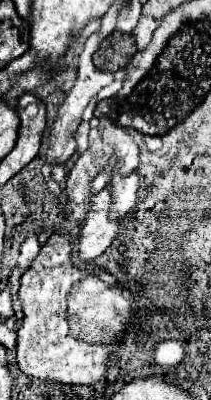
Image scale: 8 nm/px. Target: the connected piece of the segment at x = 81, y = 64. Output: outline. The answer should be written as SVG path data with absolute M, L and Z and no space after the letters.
M80 54L80 60L78 60L78 80L72 88L72 92L66 96L64 104L60 106L58 110L58 118L52 126L52 132L50 132L50 150L46 154L46 162L48 164L54 164L54 162L66 162L74 152L76 152L76 128L78 124L82 122L82 112L84 108L90 104L90 100L108 84L114 82L114 74L112 72L106 72L106 70L96 70L92 60L90 58L84 58L84 54Z

